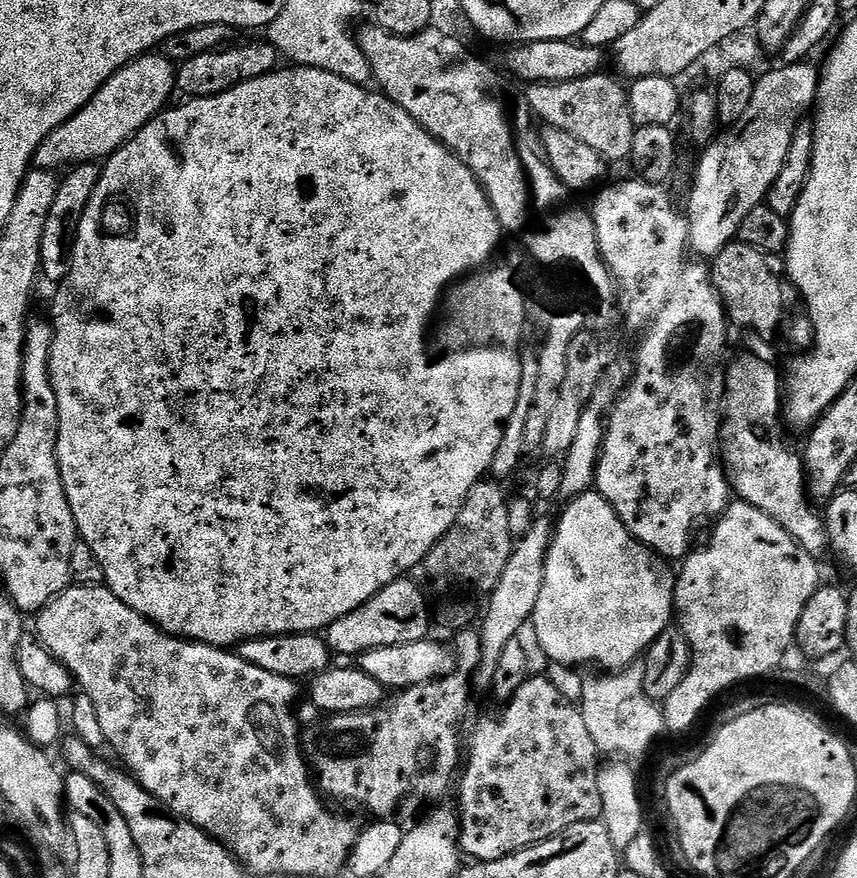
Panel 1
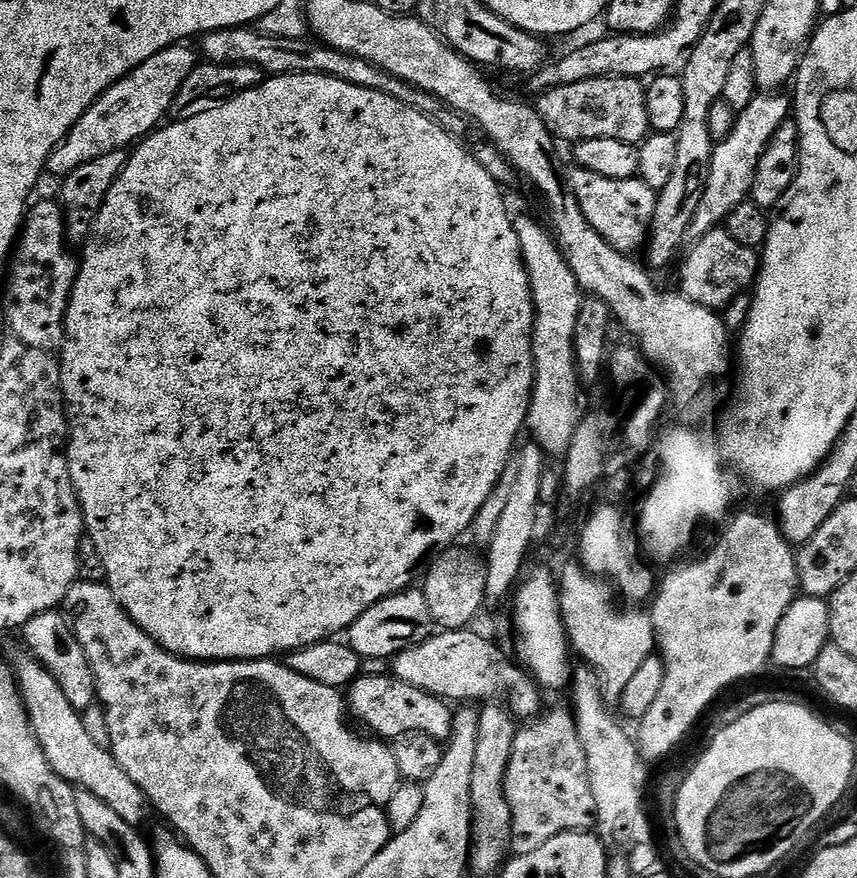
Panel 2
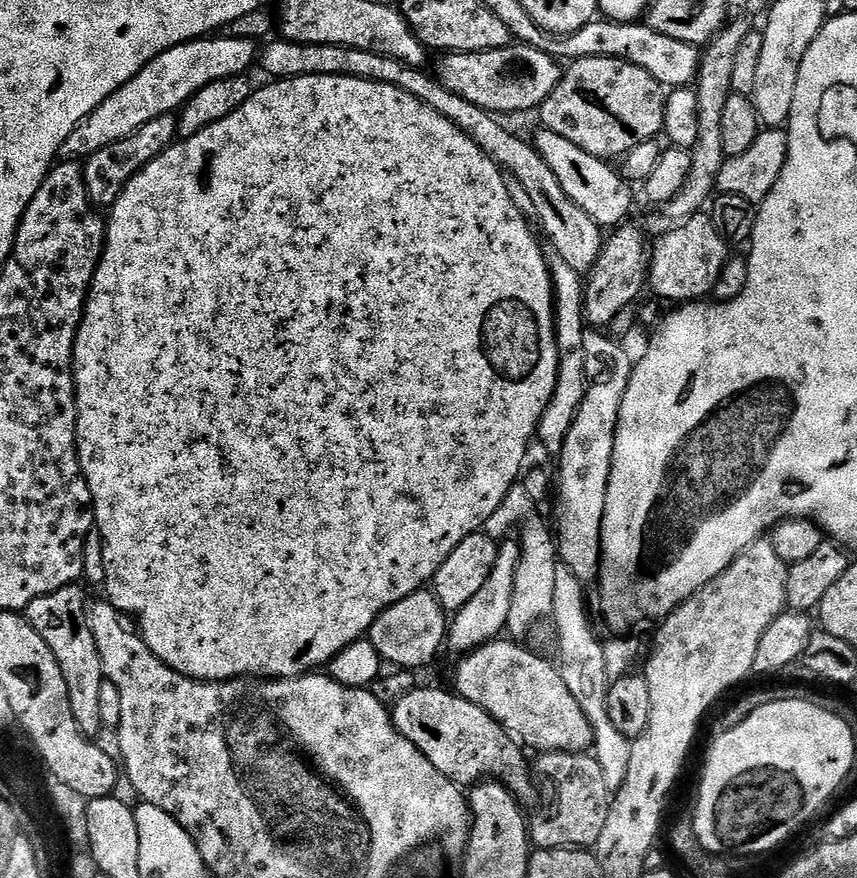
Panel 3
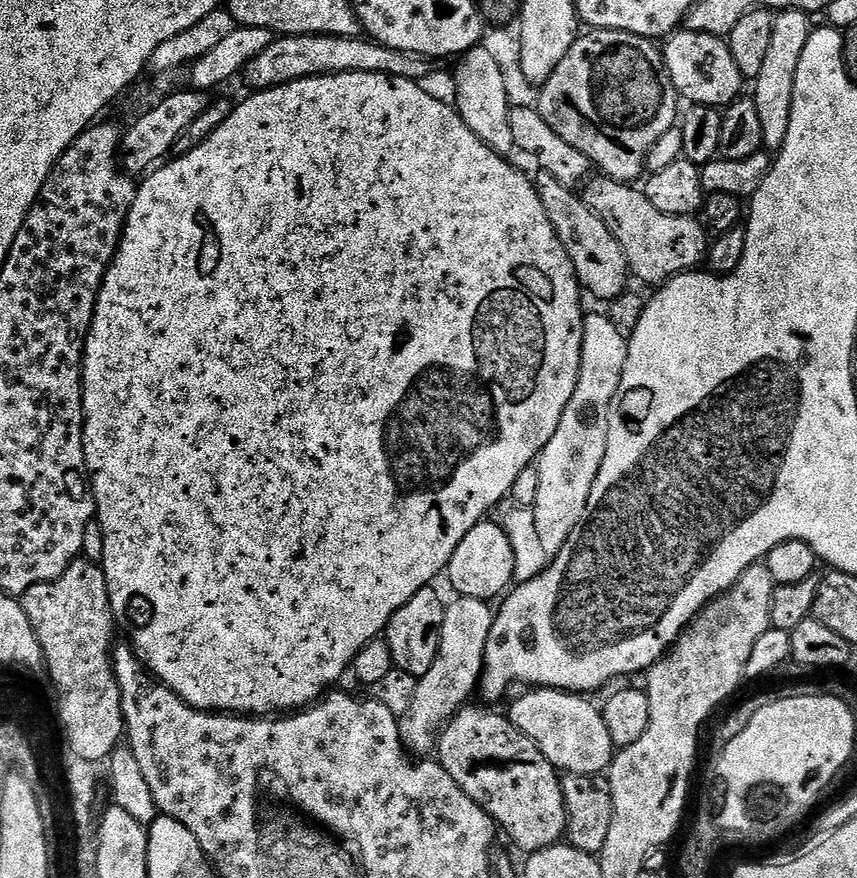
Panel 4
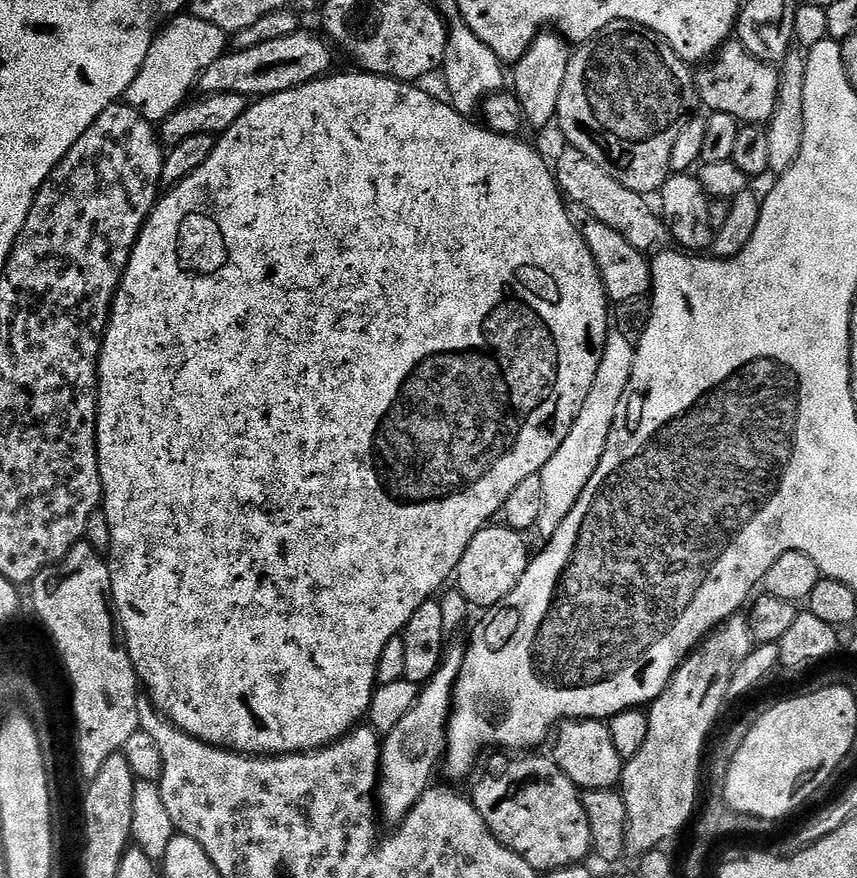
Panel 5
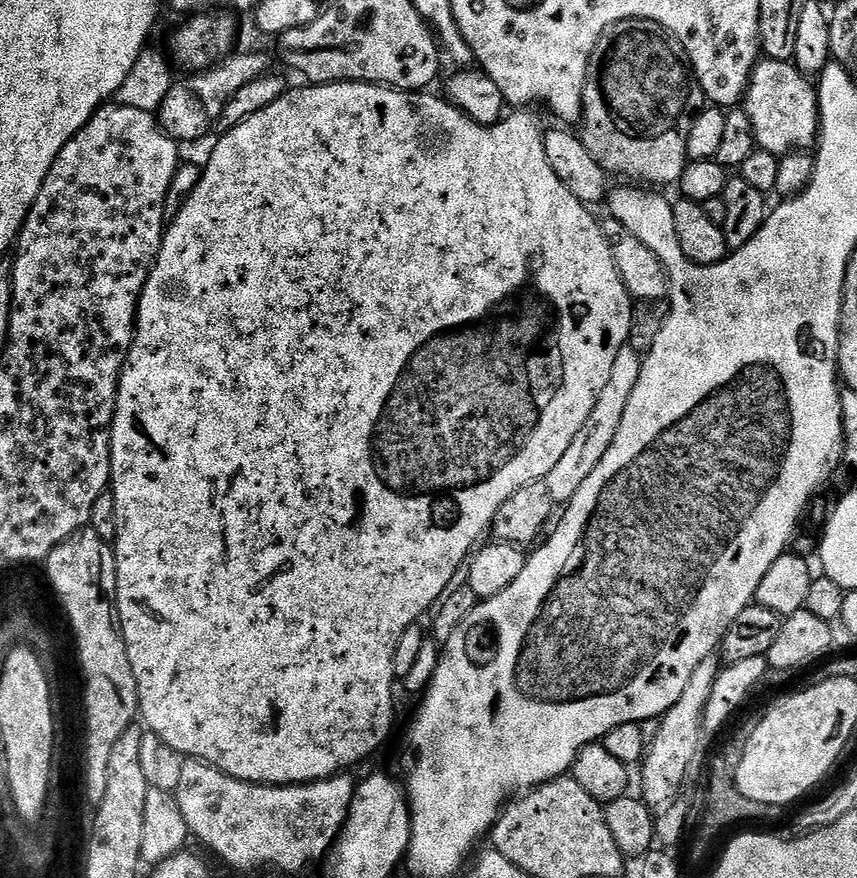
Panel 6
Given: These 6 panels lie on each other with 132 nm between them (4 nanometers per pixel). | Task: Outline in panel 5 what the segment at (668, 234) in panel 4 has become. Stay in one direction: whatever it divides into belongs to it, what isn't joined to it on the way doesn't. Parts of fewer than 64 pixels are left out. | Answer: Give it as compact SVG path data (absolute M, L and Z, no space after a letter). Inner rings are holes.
M571 146L565 147L565 152L554 162L554 179L557 189L572 204L582 206L591 216L598 218L598 222L606 222L610 230L618 230L630 246L645 254L653 250L660 250L669 243L668 228L658 215L657 209L647 204L645 197L634 190L626 190L622 182L615 180L602 166L594 166L586 154ZM652 248L652 249L651 249Z

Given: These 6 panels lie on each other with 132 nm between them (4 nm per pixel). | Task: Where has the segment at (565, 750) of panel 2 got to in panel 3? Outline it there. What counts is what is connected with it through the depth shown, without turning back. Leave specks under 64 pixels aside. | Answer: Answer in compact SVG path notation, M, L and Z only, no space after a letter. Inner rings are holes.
M542 752L534 760L534 780L538 785L538 796L540 792L540 805L536 808L536 813L530 816L530 840L537 849L545 848L579 848L581 850L591 849L602 838L602 829L606 826L608 811L612 808L613 793L609 792L606 786L606 778L602 775L602 766L598 766L595 755L588 752Z

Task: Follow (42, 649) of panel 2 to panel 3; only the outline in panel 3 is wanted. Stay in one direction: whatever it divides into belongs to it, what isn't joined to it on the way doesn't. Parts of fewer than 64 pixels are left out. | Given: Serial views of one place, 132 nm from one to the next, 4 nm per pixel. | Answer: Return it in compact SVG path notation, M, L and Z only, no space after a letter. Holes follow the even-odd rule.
M79 583L67 584L65 588L54 590L42 598L34 598L26 610L26 619L32 623L34 630L42 634L42 642L50 646L54 658L58 658L58 666L62 666L62 678L66 678L66 690L70 694L70 710L74 710L74 722L89 738L94 738L99 734L104 720L104 688L106 681L104 678L104 660L98 654L98 646L94 642L94 634L88 625L88 610L90 599L86 593L80 589Z

